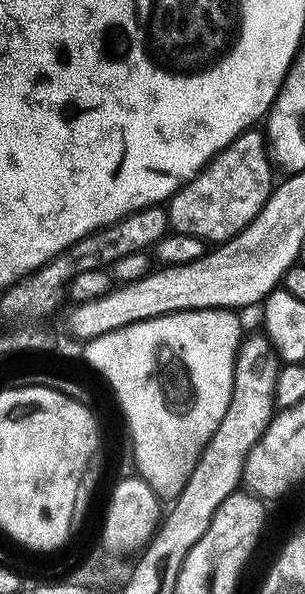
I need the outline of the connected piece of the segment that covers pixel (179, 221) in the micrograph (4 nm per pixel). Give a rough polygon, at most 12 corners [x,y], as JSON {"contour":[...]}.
{"contour":[[242,134],[169,200],[174,232],[221,245],[255,221],[266,140]]}

